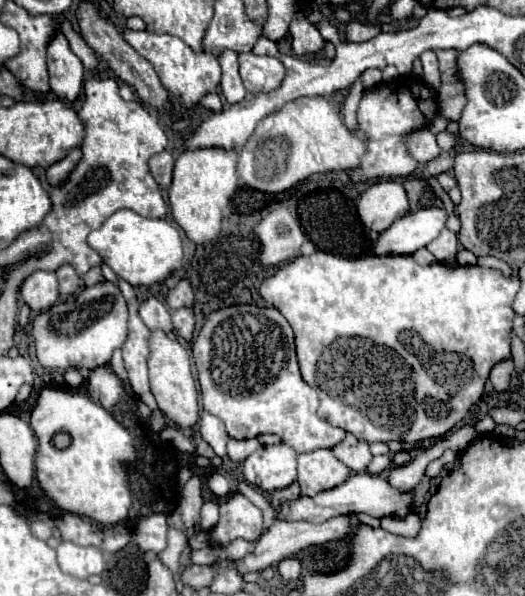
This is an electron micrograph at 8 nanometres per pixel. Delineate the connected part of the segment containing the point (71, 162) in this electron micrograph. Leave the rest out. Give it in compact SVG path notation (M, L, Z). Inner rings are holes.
M72 148L62 160L54 162L54 164L46 170L46 178L48 178L48 182L54 184L54 186L62 184L62 180L66 180L66 176L70 174L70 170L78 164L80 156L82 156L82 150L80 150L80 148Z

